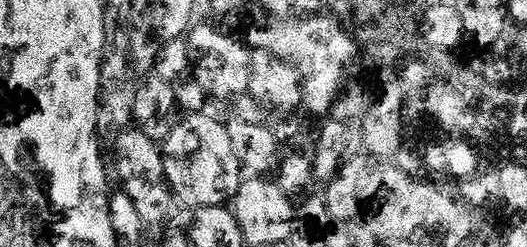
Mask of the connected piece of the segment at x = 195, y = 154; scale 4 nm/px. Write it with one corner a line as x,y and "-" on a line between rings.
188,111
173,121
172,130
164,136
160,145
160,156
164,159
164,170
173,198
185,206
223,205
231,202
238,191
242,180
242,166
238,155
234,155
230,138
226,135
226,127
221,118
211,117
208,111

